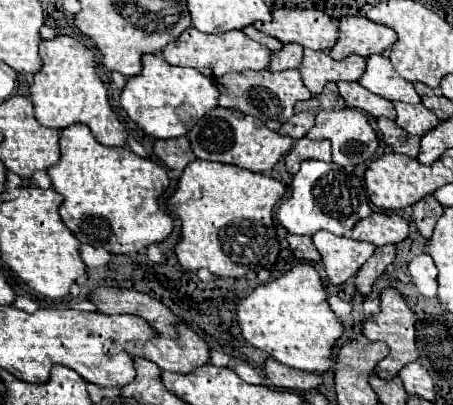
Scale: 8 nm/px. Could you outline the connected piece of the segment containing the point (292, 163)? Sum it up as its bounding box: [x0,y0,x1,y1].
[285,138,331,174]

